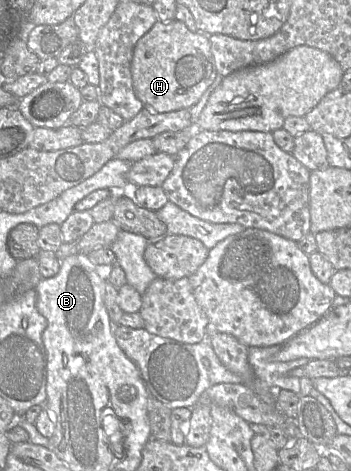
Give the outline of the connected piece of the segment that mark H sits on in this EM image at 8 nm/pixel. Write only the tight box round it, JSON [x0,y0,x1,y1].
[131,20,217,113]

